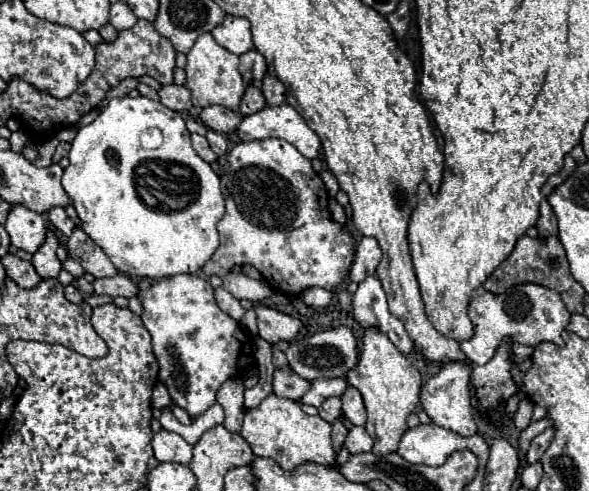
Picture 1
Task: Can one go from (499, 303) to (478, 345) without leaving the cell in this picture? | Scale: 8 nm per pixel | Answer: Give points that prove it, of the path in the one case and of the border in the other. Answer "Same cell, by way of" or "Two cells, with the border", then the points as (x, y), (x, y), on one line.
Same cell, by way of (486, 324)

